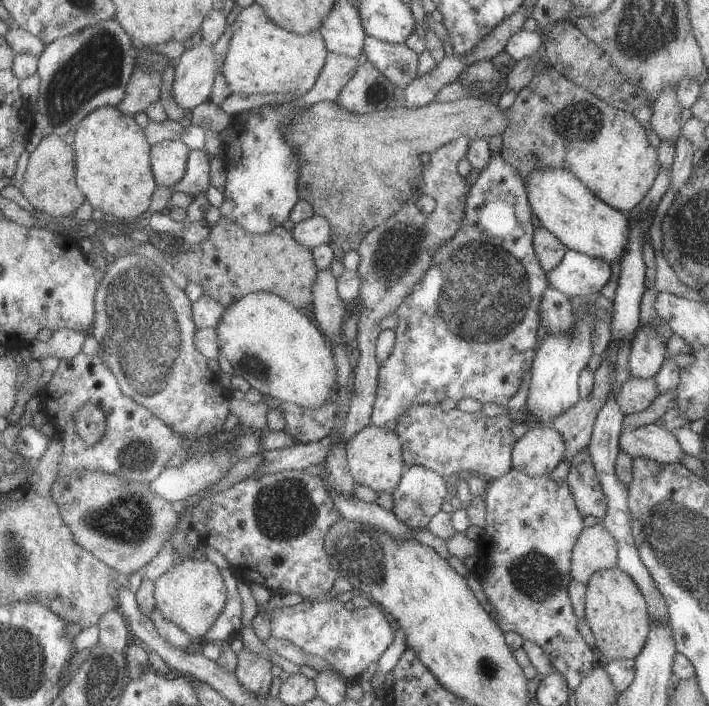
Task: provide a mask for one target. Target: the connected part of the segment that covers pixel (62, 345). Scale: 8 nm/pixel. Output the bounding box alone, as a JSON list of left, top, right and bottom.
[28,329,87,361]

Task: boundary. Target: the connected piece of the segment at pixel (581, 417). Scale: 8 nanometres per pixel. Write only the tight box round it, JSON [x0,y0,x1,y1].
[550,348,610,463]

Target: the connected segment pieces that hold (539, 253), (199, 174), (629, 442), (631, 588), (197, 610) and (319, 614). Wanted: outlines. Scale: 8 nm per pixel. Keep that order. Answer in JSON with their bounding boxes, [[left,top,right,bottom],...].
[[532,226,566,273],[175,150,212,197],[618,423,683,463],[584,567,650,661],[155,559,228,644],[272,599,394,680]]

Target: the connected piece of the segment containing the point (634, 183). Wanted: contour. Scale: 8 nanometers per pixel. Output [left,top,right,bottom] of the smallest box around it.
[499,68,659,214]

